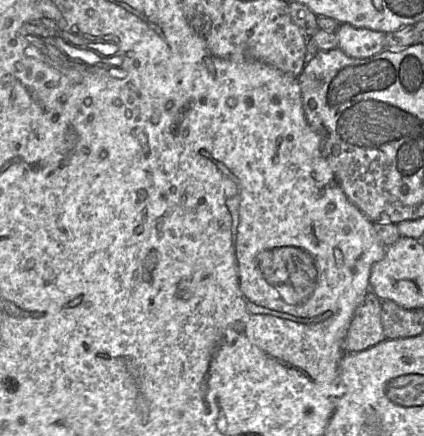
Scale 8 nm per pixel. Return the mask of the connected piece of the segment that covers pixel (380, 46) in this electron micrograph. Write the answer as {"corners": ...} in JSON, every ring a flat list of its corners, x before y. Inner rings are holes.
{"corners":[[340,24,335,34,338,39,337,48,353,58,365,59,385,49,384,32]]}

